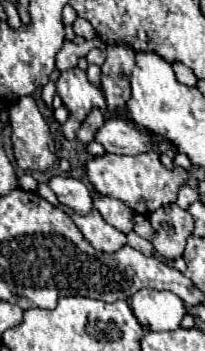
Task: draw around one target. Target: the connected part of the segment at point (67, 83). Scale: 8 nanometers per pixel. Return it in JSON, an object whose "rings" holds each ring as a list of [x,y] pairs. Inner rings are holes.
{"rings":[[[77,67],[69,69],[69,71],[61,73],[61,77],[59,77],[59,81],[55,85],[57,85],[59,97],[63,99],[63,105],[71,113],[67,123],[61,127],[63,137],[67,141],[75,141],[76,132],[81,127],[81,123],[85,121],[87,113],[93,107],[99,107],[103,111],[105,119],[115,117],[113,113],[107,111],[107,105],[105,105],[105,99],[103,99],[103,91],[89,83],[85,71],[81,71]]]}

